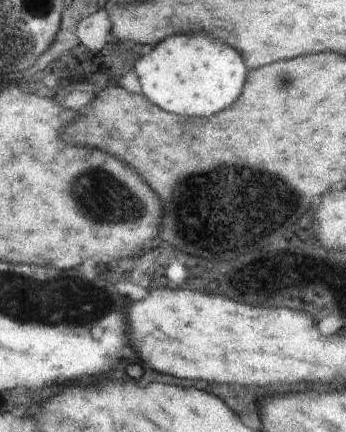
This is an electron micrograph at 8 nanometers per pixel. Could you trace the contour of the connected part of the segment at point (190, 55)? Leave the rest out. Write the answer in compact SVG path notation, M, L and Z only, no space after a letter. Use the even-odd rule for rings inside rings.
M171 35L135 64L143 95L165 111L177 115L209 117L229 107L245 85L247 69L241 55L207 35Z

